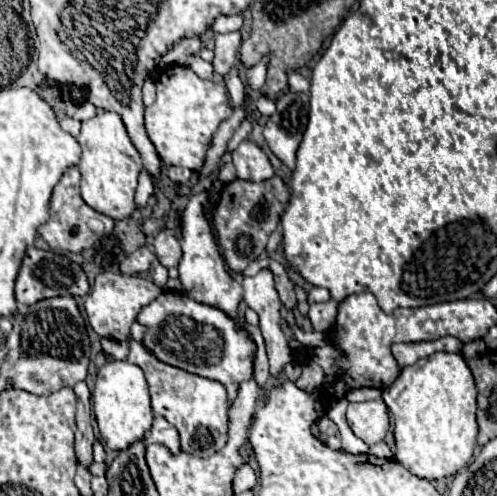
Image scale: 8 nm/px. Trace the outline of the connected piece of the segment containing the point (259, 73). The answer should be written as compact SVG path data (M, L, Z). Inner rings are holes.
M266 54L260 64L252 66L252 68L248 70L248 84L250 84L250 88L256 88L256 90L258 90L258 88L264 84L268 64L270 64L270 54Z

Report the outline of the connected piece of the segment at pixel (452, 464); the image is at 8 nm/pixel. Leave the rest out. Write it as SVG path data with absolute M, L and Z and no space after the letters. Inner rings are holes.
M438 352L426 358L420 358L414 366L402 368L398 380L394 386L382 392L384 402L388 404L390 414L394 416L394 438L396 438L396 452L394 458L414 476L424 480L440 480L454 476L464 466L468 466L476 436L478 436L478 424L476 424L476 386L470 368L466 366L464 358L460 354L448 354Z

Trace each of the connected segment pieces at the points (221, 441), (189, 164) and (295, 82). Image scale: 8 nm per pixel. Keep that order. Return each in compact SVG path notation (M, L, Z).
M130 342L128 362L140 366L146 374L150 396L152 396L152 410L172 422L180 432L180 448L188 454L208 458L218 452L228 440L228 396L226 388L216 382L208 380L174 366L166 366L158 362L152 354L142 350L140 342Z
M172 66L160 74L156 90L156 102L146 108L146 132L160 160L164 166L184 166L192 172L202 170L214 132L232 114L226 86L202 80L186 66Z
M292 70L288 74L288 84L290 84L290 90L294 90L294 92L308 92L310 90L310 82L296 70Z

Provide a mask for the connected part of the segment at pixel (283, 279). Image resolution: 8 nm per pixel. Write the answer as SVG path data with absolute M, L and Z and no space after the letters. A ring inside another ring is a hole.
M264 256L264 260L254 260L254 262L248 266L248 270L244 270L244 276L256 274L260 268L272 270L272 274L274 274L274 286L276 286L276 290L278 290L278 296L280 296L284 308L292 310L292 308L296 306L296 294L294 294L294 286L292 286L292 282L290 282L290 278L288 278L286 268L284 268L280 262Z

